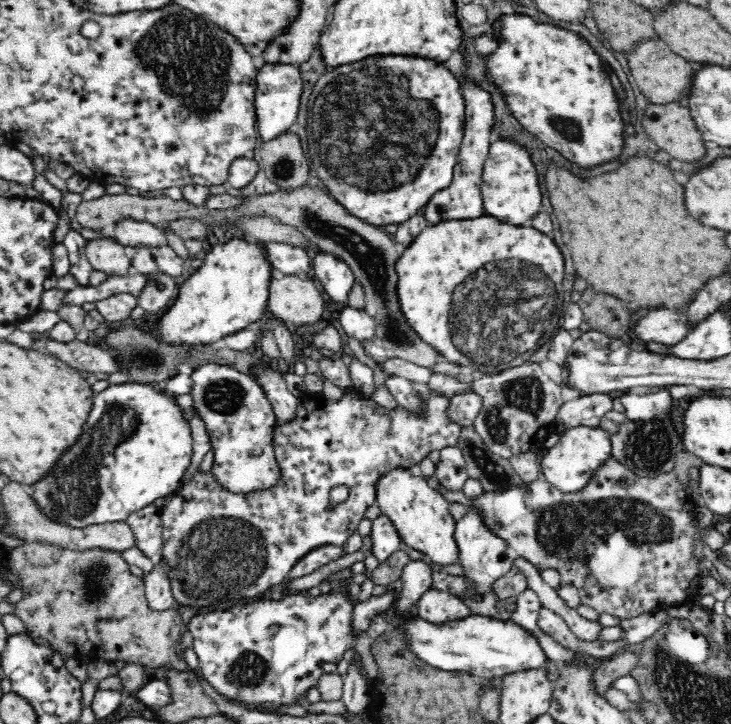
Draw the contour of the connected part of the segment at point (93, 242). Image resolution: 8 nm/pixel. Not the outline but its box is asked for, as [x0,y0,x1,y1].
[84,236,131,274]

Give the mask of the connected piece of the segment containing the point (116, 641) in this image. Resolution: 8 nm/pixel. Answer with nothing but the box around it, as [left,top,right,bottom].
[6,540,188,670]

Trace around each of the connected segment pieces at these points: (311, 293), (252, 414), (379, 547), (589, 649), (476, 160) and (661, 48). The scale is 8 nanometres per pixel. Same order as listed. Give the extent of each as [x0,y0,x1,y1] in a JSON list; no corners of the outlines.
[[268,274,322,326],[190,362,281,494],[370,515,405,564],[537,607,622,657],[426,83,493,225],[626,38,693,104]]

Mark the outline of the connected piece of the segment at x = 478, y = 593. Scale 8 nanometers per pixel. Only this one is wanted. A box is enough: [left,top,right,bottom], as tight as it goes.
[454,511,513,622]

